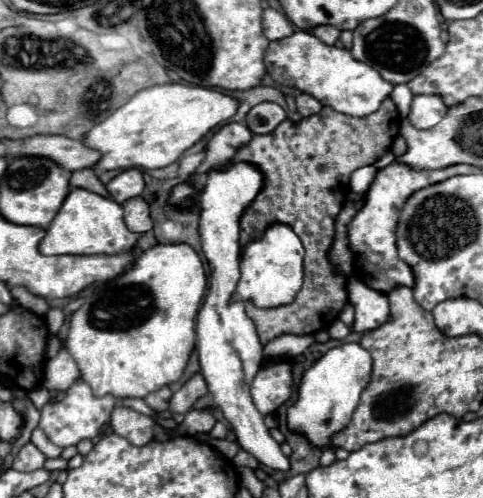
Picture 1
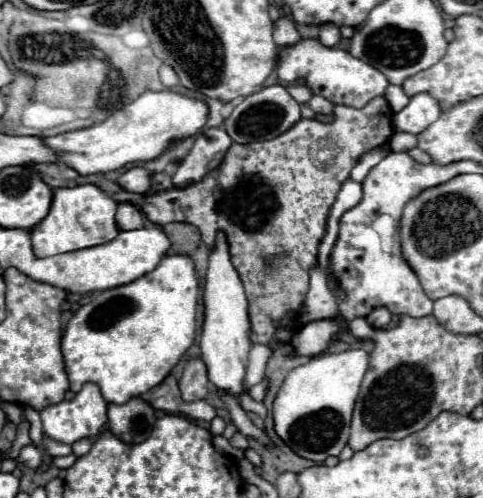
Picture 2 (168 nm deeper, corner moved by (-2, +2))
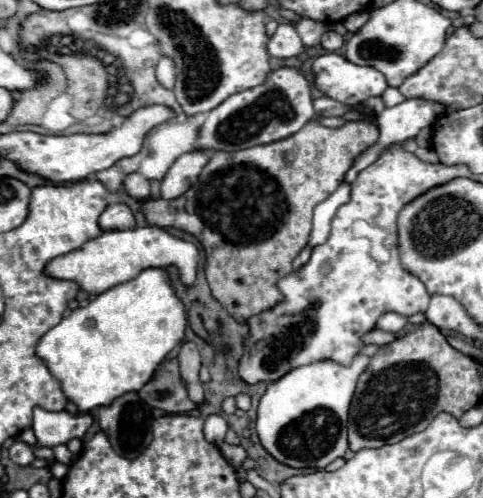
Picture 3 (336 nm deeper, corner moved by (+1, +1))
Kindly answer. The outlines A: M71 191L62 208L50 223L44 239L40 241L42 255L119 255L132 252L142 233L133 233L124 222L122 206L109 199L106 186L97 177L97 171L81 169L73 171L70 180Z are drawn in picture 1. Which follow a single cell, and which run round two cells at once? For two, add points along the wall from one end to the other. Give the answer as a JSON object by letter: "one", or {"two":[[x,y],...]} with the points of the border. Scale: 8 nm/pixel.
{"A":{"two":[[71,188],[81,187],[108,197]]}}

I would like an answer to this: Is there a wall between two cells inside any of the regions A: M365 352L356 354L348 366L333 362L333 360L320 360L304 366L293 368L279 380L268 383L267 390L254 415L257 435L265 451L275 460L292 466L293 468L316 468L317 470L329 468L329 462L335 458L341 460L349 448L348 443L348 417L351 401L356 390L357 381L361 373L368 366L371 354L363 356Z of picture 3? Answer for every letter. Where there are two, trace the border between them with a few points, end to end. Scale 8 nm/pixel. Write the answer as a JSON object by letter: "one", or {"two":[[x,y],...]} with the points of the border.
{"A":"one"}

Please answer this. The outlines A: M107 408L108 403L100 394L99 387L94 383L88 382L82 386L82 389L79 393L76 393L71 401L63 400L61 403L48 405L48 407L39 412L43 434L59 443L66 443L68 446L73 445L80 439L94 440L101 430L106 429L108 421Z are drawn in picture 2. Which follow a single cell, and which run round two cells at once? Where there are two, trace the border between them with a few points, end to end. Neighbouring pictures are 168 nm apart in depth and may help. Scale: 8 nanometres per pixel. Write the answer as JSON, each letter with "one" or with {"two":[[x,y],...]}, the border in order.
{"A":"one"}

